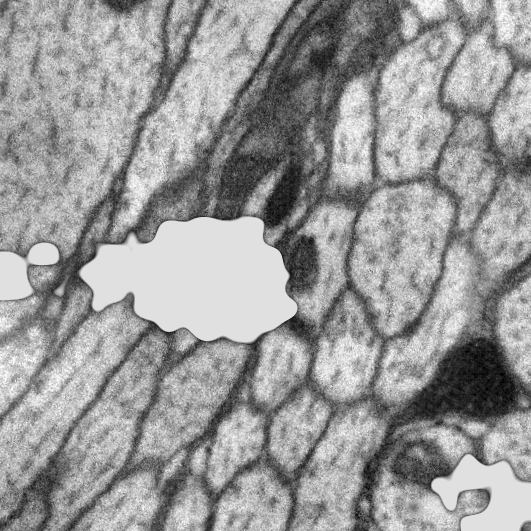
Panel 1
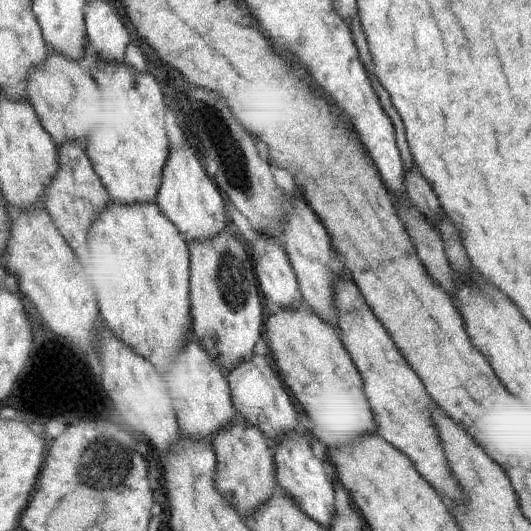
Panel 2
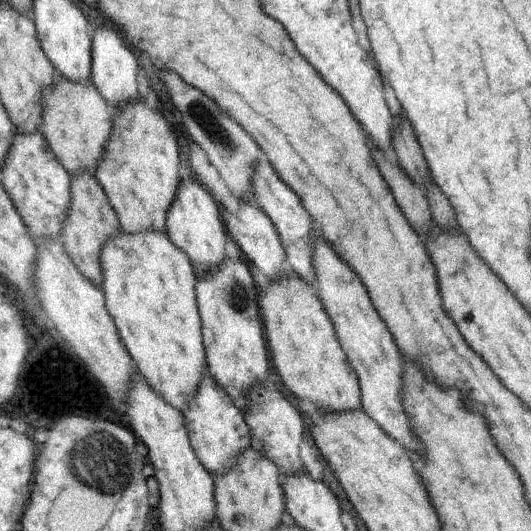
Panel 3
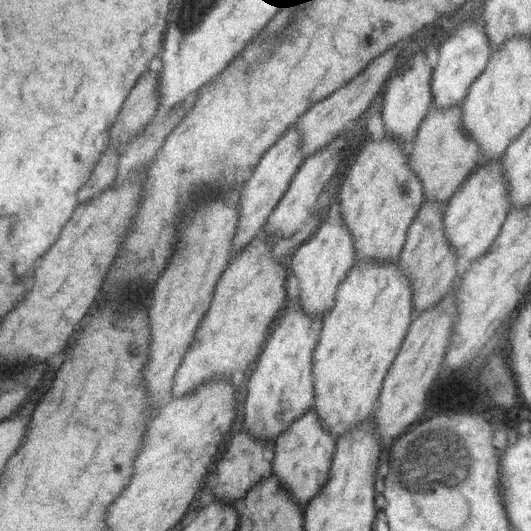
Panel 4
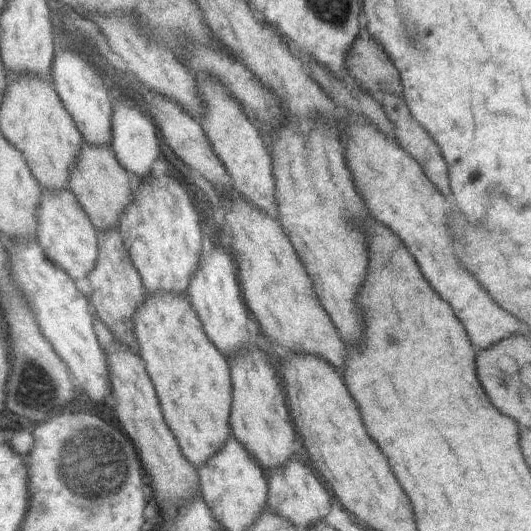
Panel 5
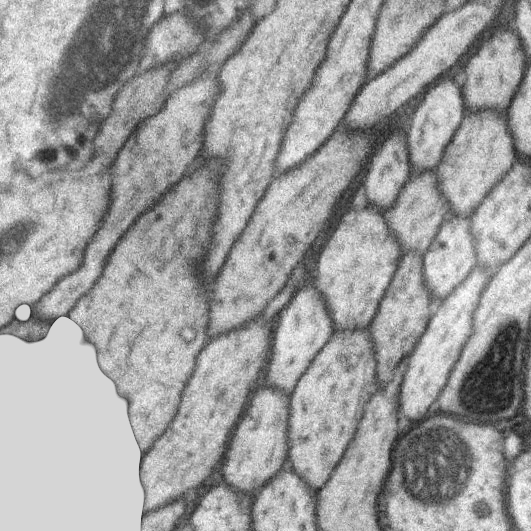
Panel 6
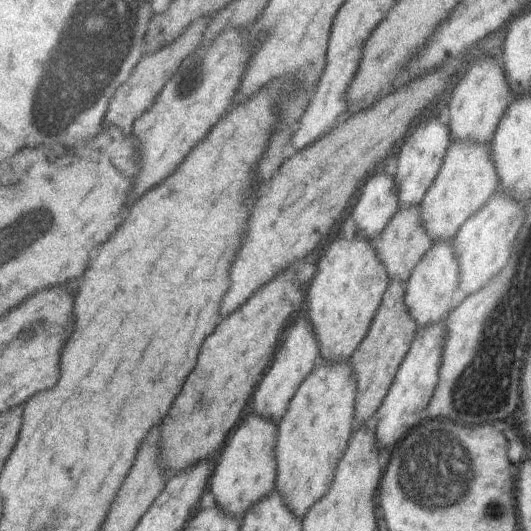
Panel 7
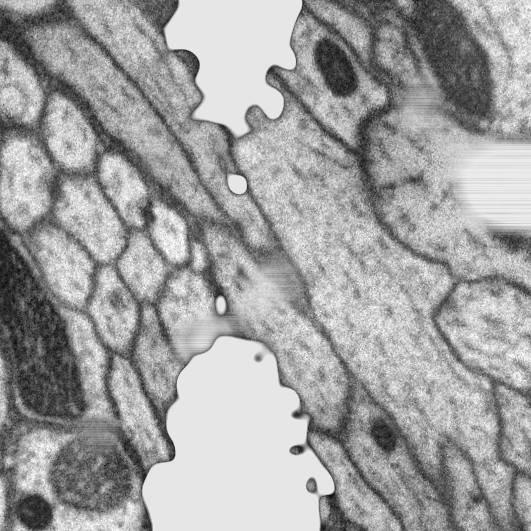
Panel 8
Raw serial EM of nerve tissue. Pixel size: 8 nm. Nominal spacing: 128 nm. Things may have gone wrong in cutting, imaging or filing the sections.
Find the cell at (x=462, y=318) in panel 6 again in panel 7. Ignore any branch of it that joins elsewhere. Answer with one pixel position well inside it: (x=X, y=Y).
(x=417, y=378)

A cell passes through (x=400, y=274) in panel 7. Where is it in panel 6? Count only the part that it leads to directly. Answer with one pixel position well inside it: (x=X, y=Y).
(x=414, y=220)

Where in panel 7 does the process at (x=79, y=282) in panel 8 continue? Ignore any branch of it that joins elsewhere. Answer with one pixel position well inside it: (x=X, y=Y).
(x=483, y=247)

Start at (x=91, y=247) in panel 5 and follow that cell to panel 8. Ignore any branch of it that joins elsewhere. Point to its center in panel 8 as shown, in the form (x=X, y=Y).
(x=116, y=314)

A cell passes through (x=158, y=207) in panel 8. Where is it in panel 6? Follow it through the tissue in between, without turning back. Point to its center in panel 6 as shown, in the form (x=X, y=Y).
(x=388, y=171)

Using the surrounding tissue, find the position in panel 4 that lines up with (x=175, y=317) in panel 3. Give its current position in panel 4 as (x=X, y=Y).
(x=355, y=317)

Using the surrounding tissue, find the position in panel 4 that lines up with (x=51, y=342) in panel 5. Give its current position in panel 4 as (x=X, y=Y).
(x=479, y=342)

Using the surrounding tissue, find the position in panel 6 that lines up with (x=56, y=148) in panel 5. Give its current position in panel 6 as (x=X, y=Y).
(x=474, y=148)

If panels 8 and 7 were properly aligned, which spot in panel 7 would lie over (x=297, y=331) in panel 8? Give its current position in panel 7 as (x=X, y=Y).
(x=233, y=331)

